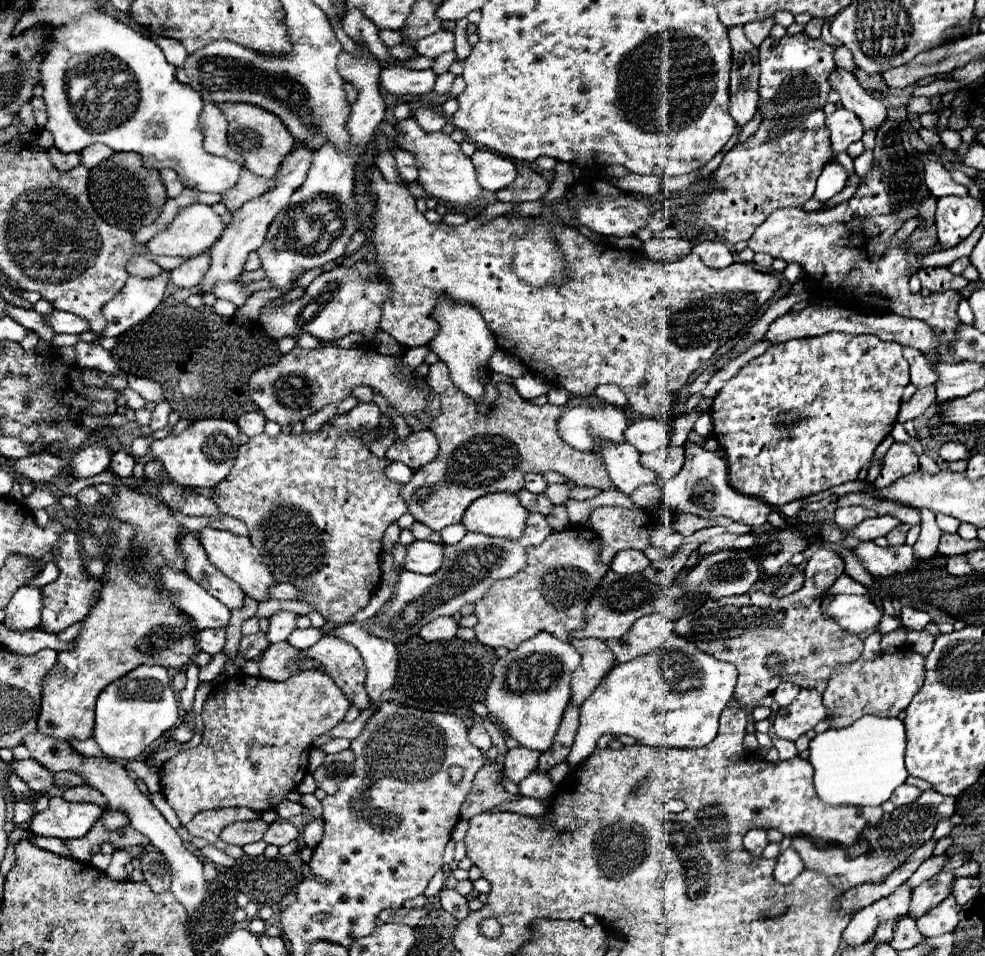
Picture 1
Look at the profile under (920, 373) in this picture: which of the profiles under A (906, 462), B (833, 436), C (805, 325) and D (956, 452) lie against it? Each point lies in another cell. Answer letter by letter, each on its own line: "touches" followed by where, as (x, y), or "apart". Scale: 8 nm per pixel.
A: apart
B: touches (907, 363)
C: touches (914, 347)
D: apart

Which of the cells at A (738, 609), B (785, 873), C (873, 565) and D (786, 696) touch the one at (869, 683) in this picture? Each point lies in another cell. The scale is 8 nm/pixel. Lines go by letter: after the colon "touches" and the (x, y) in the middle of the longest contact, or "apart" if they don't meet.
A: touches (838, 668)
B: apart
C: apart
D: apart

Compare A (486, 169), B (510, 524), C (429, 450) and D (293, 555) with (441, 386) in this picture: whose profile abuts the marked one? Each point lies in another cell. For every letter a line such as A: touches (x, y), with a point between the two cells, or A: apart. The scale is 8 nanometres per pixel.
A: apart
B: touches (485, 495)
C: touches (437, 450)
D: touches (402, 499)

